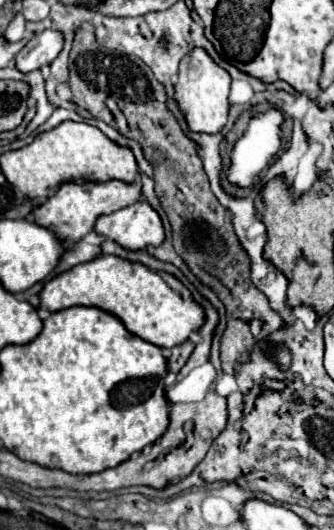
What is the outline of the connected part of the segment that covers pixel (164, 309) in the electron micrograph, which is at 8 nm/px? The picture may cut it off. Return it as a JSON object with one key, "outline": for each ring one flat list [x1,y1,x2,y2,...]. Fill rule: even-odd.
{"outline":[[104,254,90,262,78,264,44,284,40,292,40,308,58,312,72,306,100,308,120,318,128,332,158,348,182,344,190,332,196,332,204,322,204,310,192,300,188,288,178,278,164,272,154,272,138,262],[178,290,184,290,184,298]]}

